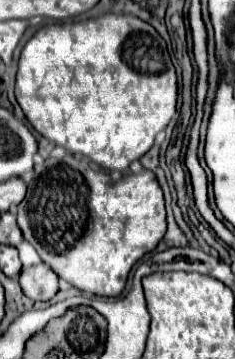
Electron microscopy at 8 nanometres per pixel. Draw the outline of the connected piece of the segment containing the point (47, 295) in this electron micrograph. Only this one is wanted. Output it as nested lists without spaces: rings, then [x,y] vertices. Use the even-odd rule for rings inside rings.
[[[45,263],[27,267],[19,275],[23,293],[33,301],[49,301],[57,293],[57,275]]]

